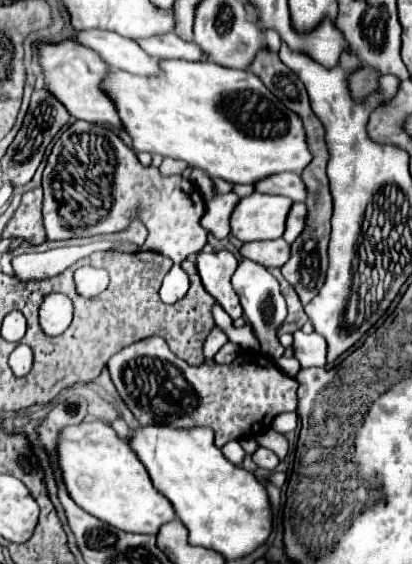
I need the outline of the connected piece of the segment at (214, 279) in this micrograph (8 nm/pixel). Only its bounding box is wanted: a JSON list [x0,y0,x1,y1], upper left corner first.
[197,252,243,320]

